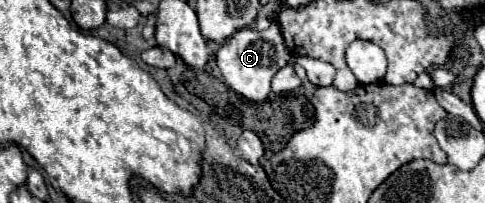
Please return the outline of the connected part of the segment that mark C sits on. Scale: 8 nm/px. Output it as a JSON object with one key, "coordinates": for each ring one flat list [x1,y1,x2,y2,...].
{"coordinates":[[271,24,267,30,251,30,241,28,235,32,219,50,217,50,217,66,223,74,225,84,237,94,245,96,251,102,265,102,271,92,271,78,277,70,281,70,291,60,291,54,283,42,279,24]]}

